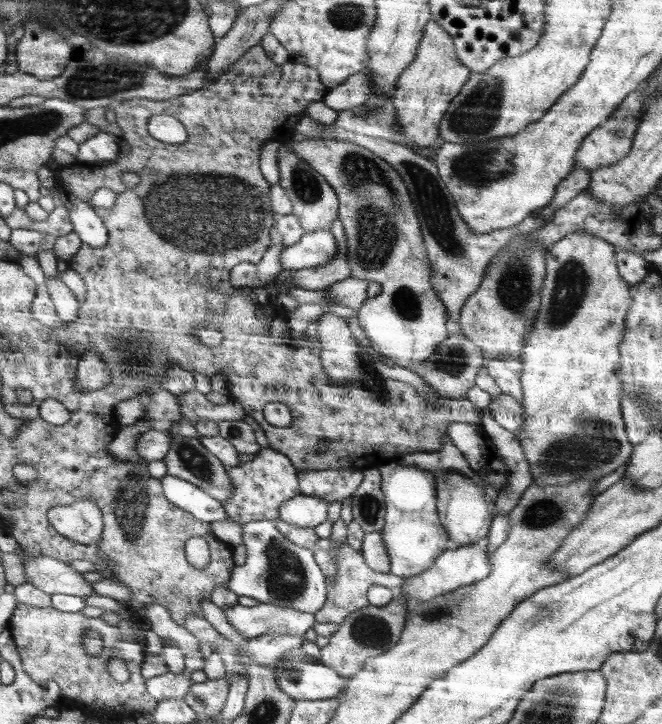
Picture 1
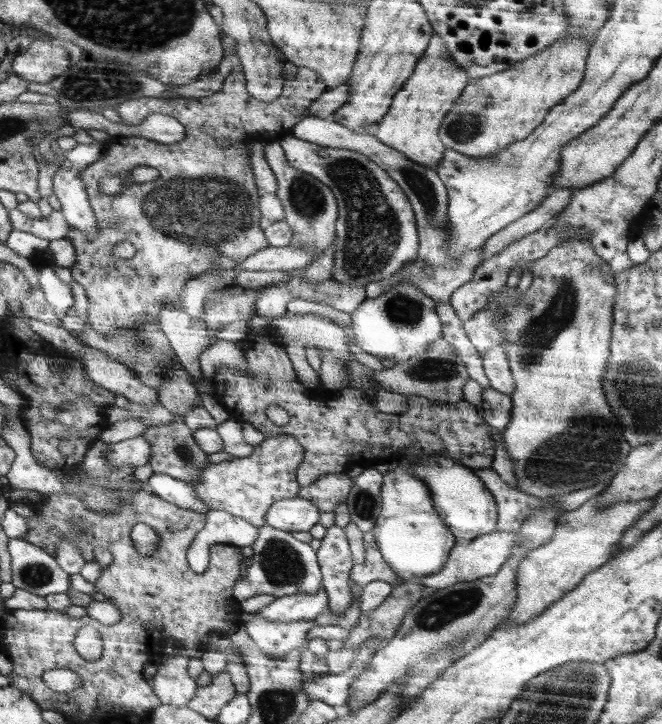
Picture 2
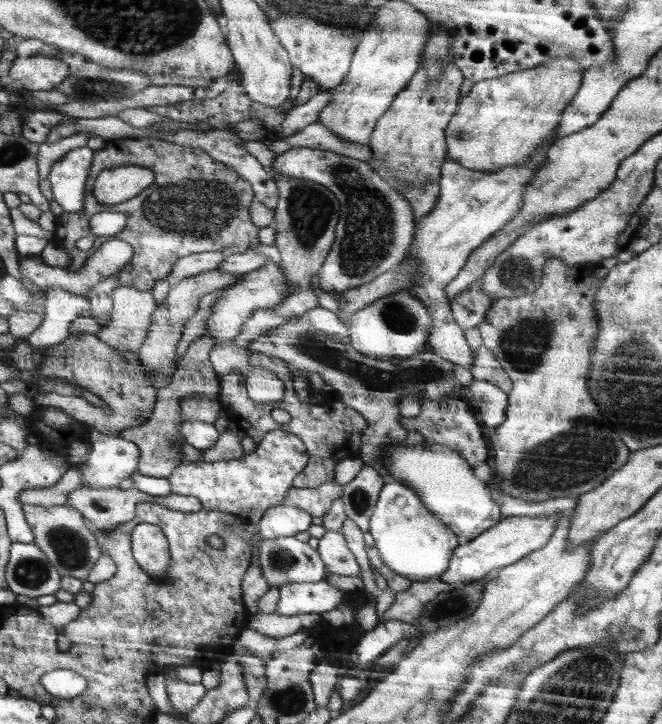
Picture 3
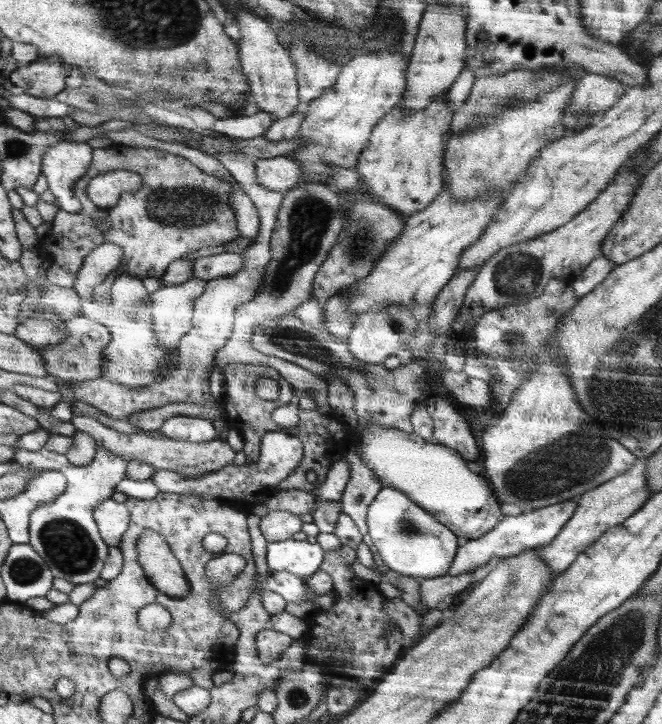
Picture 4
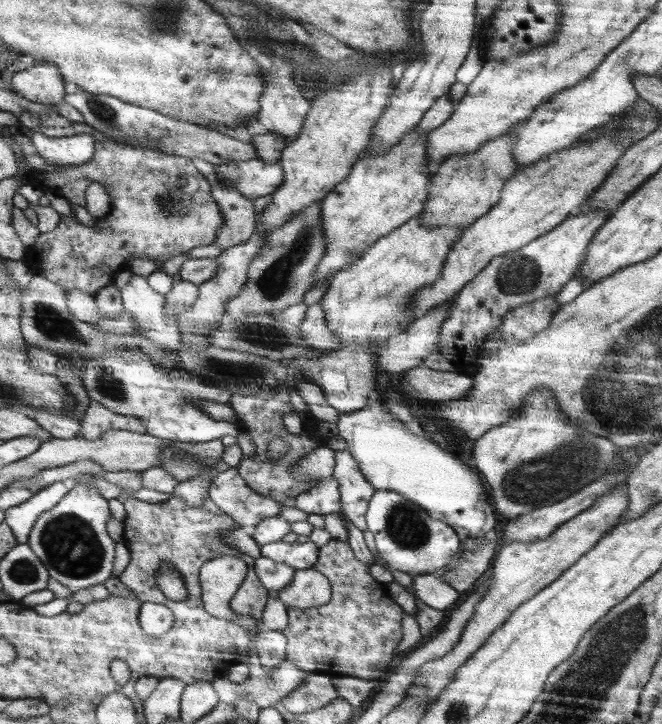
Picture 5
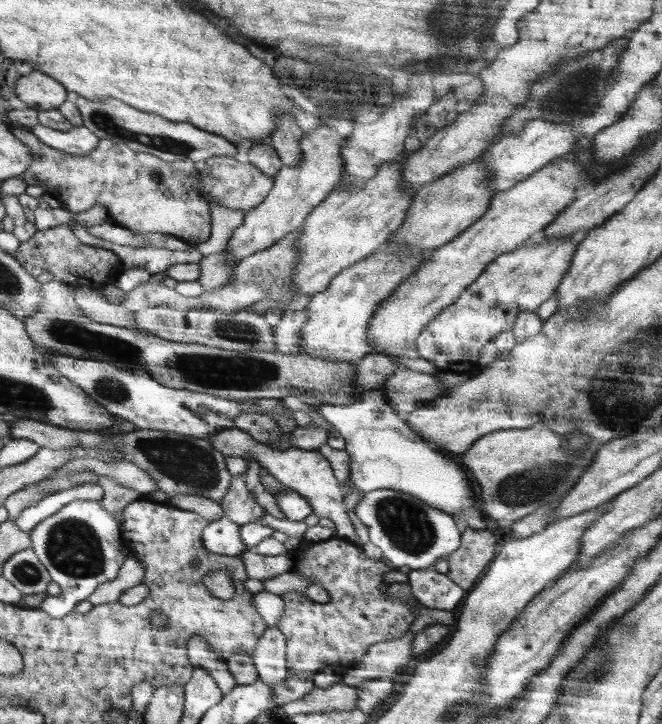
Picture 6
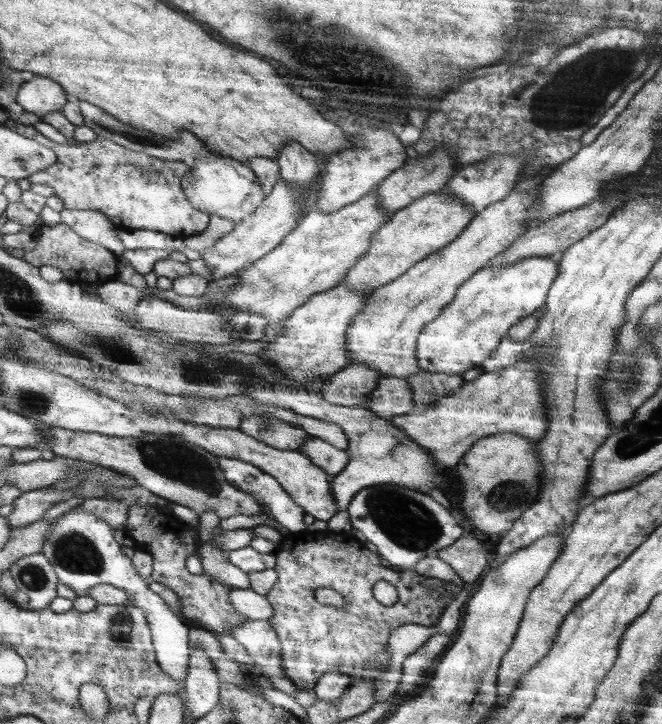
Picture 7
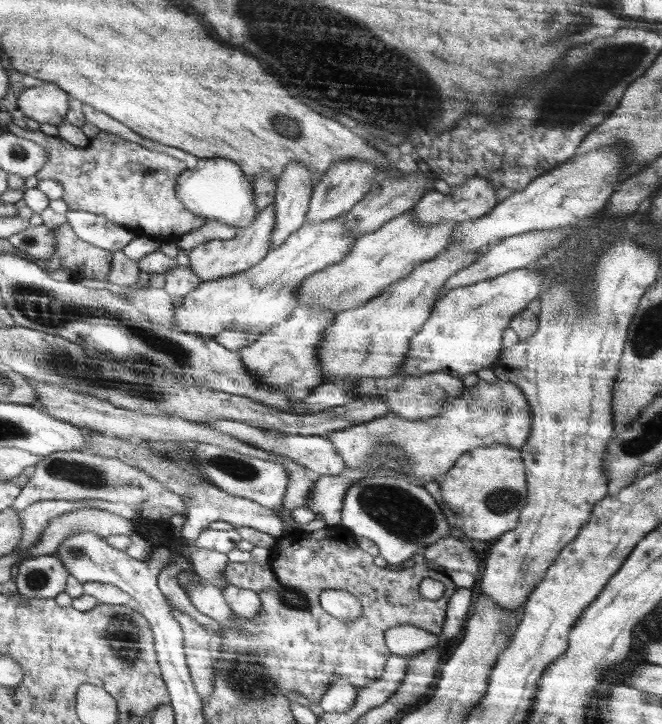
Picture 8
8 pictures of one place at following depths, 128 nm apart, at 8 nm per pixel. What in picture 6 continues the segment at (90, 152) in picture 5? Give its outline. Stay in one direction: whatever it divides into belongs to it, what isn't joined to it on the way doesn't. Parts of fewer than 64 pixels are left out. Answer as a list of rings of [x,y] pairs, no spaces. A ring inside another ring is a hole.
[[[40,124],[32,128],[32,131],[48,146],[75,155],[90,154],[102,143],[102,138],[84,125],[62,131]]]

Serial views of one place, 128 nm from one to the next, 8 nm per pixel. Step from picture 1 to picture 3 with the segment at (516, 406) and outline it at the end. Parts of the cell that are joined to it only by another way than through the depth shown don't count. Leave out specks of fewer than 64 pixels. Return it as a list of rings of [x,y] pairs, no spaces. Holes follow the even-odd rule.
[[[472,380],[468,384],[468,394],[473,408],[477,409],[476,418],[482,420],[487,427],[497,427],[506,420],[510,394],[500,390],[494,383]]]

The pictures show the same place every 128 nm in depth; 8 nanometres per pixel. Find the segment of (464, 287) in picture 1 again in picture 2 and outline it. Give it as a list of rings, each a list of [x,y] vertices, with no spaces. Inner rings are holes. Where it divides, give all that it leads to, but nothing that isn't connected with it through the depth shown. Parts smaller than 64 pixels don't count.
[[[305,117],[302,121],[297,122],[290,133],[295,138],[303,139],[310,143],[333,148],[351,149],[368,156],[368,159],[373,160],[382,167],[403,188],[404,195],[410,199],[411,205],[415,209],[419,236],[418,258],[416,258],[415,264],[406,266],[403,272],[387,278],[387,280],[365,285],[363,289],[367,299],[376,298],[380,294],[384,294],[384,292],[390,290],[392,286],[396,286],[401,281],[410,281],[414,282],[426,296],[435,299],[437,302],[444,301],[448,303],[452,293],[474,276],[476,267],[482,264],[484,246],[462,254],[462,257],[458,257],[458,259],[454,259],[450,255],[450,249],[448,249],[450,239],[449,232],[447,232],[448,194],[446,187],[444,187],[434,170],[408,159],[394,148],[378,141],[376,136],[372,134],[356,133],[354,130],[331,121],[329,118]]]

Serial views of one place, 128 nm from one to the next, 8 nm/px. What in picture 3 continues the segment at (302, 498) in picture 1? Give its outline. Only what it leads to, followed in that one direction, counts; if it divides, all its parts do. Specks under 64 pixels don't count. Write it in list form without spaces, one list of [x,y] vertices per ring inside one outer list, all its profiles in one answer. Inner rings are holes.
[[[280,504],[268,507],[256,525],[259,536],[264,539],[294,536],[297,532],[308,530],[311,524],[312,516],[309,512],[297,506]]]

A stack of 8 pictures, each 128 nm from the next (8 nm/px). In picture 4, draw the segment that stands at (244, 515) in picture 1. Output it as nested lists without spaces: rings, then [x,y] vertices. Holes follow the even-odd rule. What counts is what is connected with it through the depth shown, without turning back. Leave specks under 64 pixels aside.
[[[274,431],[263,435],[259,459],[252,464],[234,465],[233,463],[220,470],[215,470],[196,478],[186,478],[177,472],[159,469],[156,470],[156,474],[152,474],[151,479],[160,492],[178,494],[198,492],[198,494],[207,494],[210,498],[216,499],[221,504],[228,504],[228,506],[237,511],[263,517],[269,511],[265,507],[265,500],[276,493],[275,486],[282,479],[294,474],[297,464],[302,459],[302,441],[291,433]]]

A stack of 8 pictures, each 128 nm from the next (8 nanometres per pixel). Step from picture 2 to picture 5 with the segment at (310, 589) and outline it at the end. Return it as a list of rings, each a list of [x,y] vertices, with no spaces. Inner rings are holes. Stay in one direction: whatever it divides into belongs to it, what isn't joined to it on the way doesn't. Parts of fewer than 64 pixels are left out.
[[[282,540],[264,543],[261,556],[292,566],[295,570],[312,569],[319,560],[320,547],[315,542],[286,543]]]

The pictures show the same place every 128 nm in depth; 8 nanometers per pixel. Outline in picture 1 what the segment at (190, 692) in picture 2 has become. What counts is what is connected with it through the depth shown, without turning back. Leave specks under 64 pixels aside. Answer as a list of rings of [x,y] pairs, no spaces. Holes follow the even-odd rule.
[[[188,671],[165,673],[147,679],[148,694],[159,703],[167,698],[184,698],[190,690],[191,673]]]

